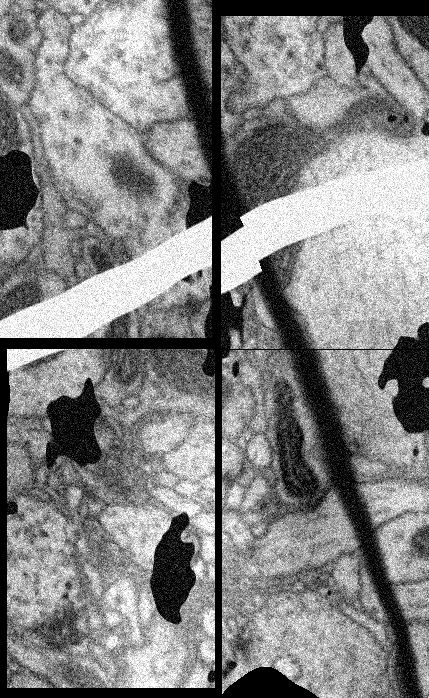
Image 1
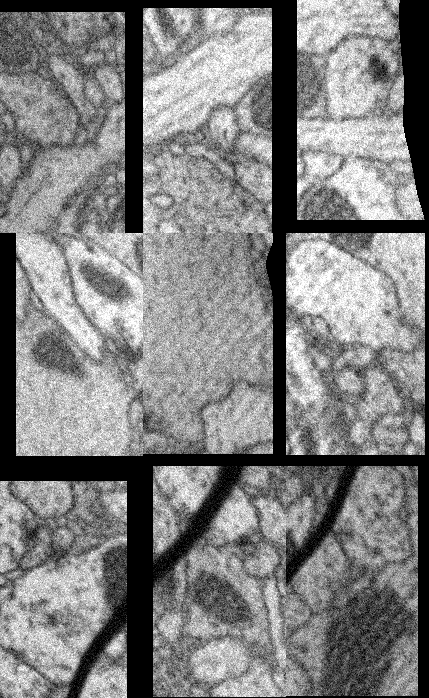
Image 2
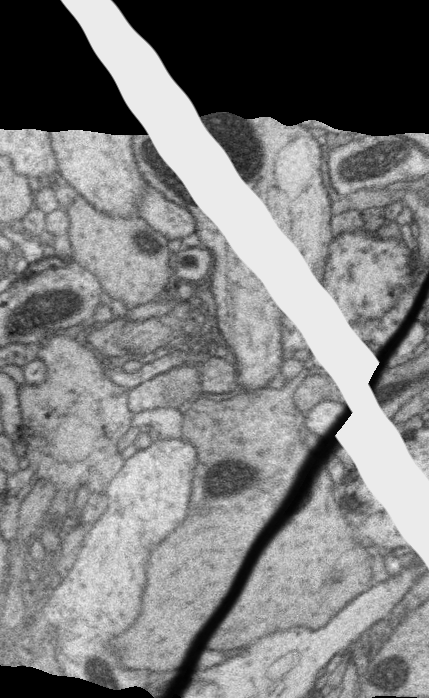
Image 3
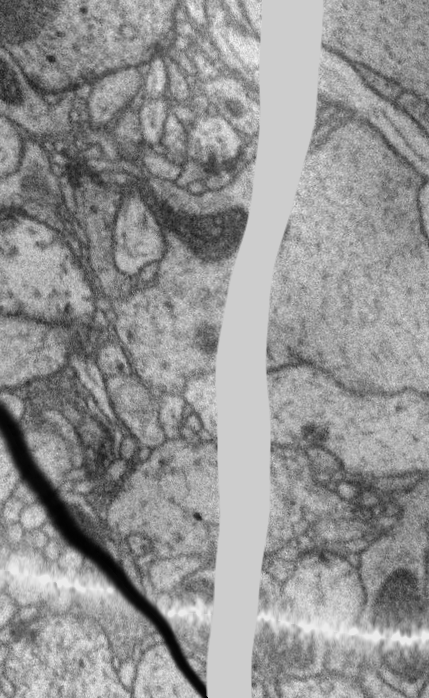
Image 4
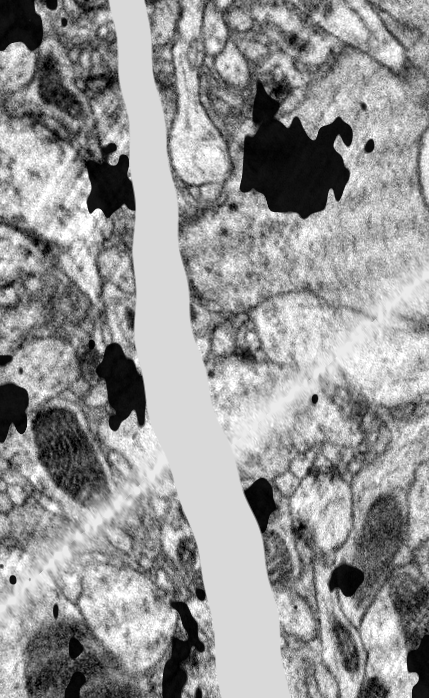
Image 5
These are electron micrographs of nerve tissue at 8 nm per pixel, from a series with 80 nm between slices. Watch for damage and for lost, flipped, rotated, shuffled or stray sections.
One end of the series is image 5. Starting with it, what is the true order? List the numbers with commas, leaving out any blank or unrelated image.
5, 4, 3, 2, 1

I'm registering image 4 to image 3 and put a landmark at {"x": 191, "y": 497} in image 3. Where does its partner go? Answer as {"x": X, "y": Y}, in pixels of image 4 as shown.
{"x": 282, "y": 367}

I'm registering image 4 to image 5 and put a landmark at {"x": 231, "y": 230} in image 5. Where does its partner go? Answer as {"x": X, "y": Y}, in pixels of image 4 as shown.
{"x": 166, "y": 314}

